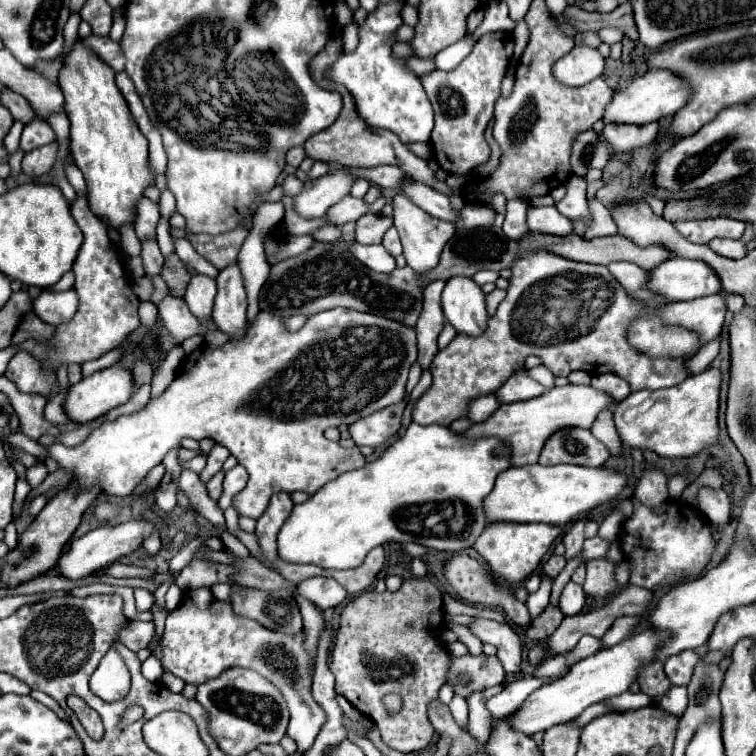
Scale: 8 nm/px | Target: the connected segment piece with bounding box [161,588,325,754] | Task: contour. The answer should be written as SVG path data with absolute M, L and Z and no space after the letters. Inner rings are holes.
M207 588L191 590L187 598L167 614L163 644L163 666L191 684L203 684L205 680L217 678L231 666L253 668L269 682L273 682L285 696L291 720L287 734L297 742L297 750L303 754L309 750L325 722L323 710L311 696L311 672L309 658L303 650L303 632L297 636L279 634L263 628L253 620L245 620L233 614L231 604L219 602Z

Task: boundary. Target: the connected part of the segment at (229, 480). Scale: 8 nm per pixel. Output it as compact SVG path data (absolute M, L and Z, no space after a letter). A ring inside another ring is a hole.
M239 464L225 474L223 496L219 498L219 508L221 508L221 510L227 510L227 508L231 506L231 498L233 498L239 490L245 488L247 480L249 480L249 474L247 474L247 470L245 470L243 466L239 466Z

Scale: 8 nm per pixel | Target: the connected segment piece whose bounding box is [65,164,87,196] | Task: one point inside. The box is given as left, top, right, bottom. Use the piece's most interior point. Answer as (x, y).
(74, 175)

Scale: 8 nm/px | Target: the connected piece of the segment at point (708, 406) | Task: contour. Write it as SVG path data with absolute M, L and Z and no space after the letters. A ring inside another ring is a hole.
M707 368L673 388L631 392L625 400L617 402L613 410L621 442L627 448L651 450L663 458L693 456L705 446L715 444L719 434L719 386L721 372L717 368Z

